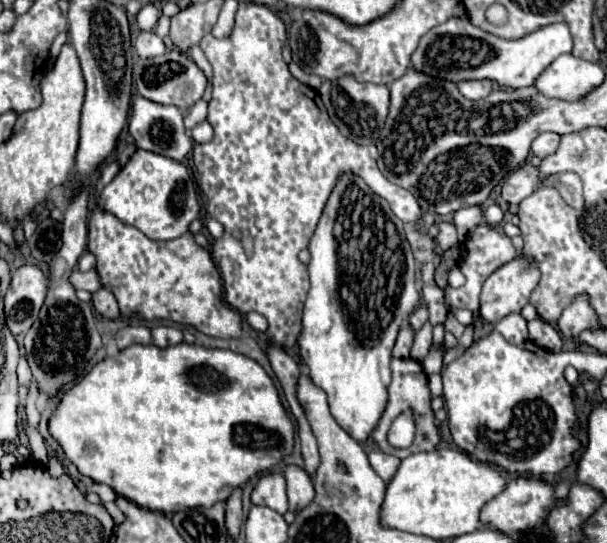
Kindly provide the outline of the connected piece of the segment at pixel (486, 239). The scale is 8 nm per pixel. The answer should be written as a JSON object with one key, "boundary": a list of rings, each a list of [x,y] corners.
{"boundary":[[[482,222],[482,224],[476,228],[474,236],[470,236],[470,238],[466,240],[466,244],[464,244],[464,258],[460,260],[460,270],[462,270],[462,274],[466,276],[466,284],[464,284],[462,288],[458,288],[458,290],[454,290],[454,288],[448,286],[448,288],[444,290],[444,292],[446,292],[446,304],[458,306],[458,308],[468,308],[470,312],[478,312],[478,306],[480,306],[480,304],[478,304],[478,296],[480,296],[480,290],[482,290],[484,280],[486,280],[494,270],[498,270],[504,262],[514,260],[514,256],[516,256],[516,250],[514,250],[510,238],[508,238],[506,234],[498,232],[498,228],[492,228],[490,224]]]}

